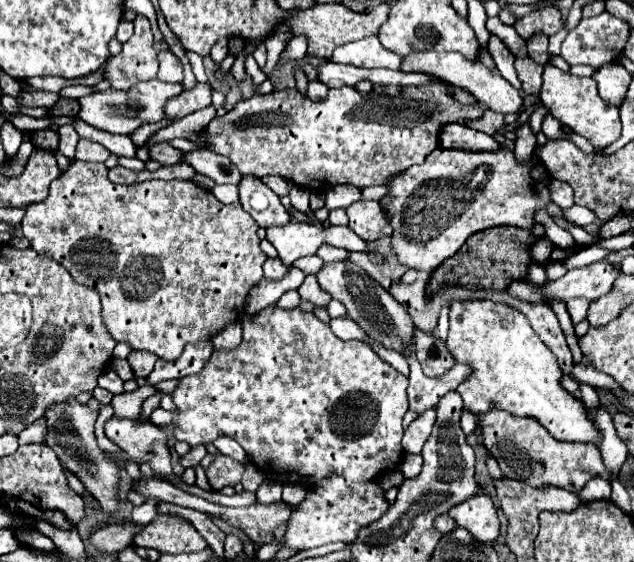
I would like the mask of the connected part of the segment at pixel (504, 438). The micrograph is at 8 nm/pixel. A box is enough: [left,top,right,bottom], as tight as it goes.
[478,407,612,493]

